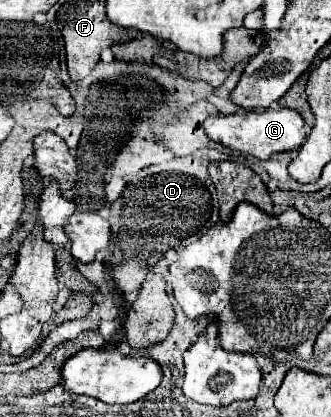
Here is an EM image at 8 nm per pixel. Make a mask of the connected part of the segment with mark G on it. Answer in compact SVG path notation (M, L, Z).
M286 107L264 111L238 111L234 115L214 115L204 121L204 129L212 141L218 141L224 147L236 149L240 153L254 155L258 159L268 159L274 153L298 149L306 139L304 119L298 111Z

